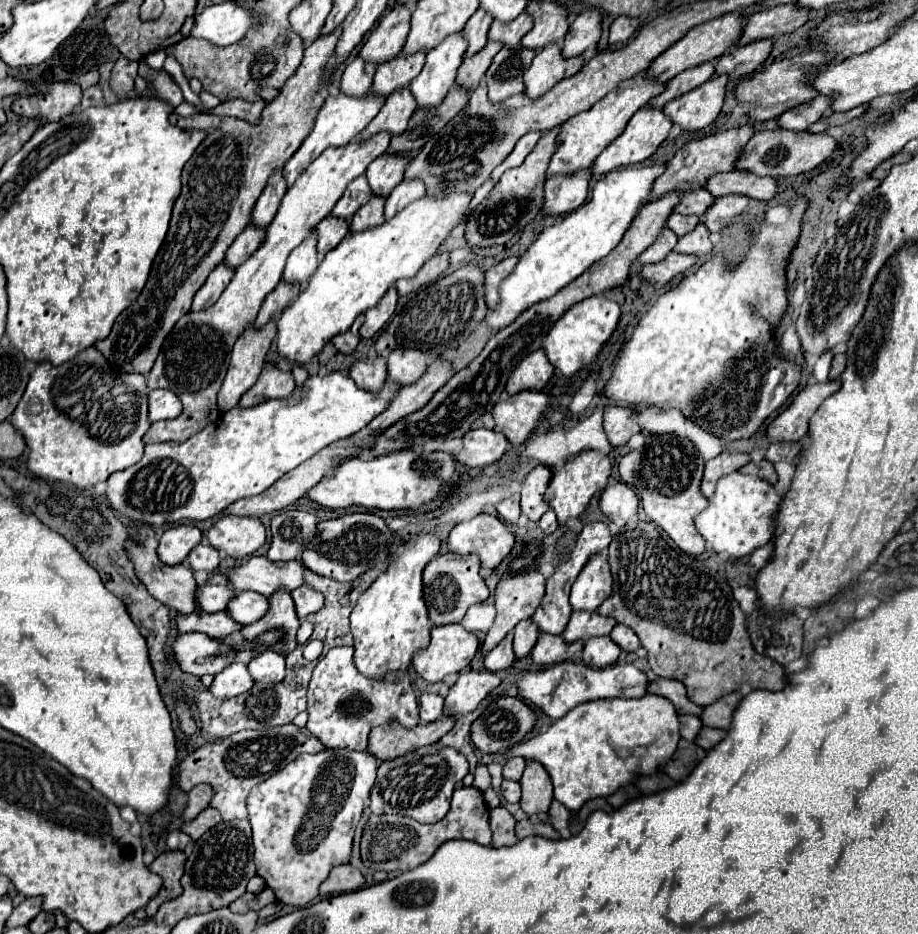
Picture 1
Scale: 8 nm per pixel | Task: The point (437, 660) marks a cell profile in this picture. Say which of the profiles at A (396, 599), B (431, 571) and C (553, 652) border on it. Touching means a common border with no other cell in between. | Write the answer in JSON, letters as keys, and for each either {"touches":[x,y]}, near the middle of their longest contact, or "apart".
{"A":{"touches":[427,645]},"B":{"touches":[446,625]},"C":"apart"}

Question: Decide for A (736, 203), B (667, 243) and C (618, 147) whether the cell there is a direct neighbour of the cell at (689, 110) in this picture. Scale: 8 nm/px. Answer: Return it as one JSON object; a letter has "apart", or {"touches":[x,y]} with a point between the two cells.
{"A":"apart","B":"apart","C":{"touches":[667,116]}}

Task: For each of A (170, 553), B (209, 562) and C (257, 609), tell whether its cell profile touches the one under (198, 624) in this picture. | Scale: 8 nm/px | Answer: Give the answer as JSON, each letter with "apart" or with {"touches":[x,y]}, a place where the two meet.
{"A":"apart","B":"apart","C":{"touches":[234,619]}}

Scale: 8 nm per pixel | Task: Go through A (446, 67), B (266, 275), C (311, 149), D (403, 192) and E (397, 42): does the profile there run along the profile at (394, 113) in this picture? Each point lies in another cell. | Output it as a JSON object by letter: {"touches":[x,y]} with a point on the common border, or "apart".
{"A":{"touches":[413,97]},"B":{"touches":[376,134]},"C":{"touches":[372,118]},"D":"apart","E":"apart"}

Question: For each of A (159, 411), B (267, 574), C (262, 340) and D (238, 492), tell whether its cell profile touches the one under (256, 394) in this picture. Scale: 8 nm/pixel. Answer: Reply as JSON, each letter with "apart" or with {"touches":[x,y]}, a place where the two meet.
{"A":"apart","B":"apart","C":{"touches":[251,385]},"D":{"touches":[268,400]}}

